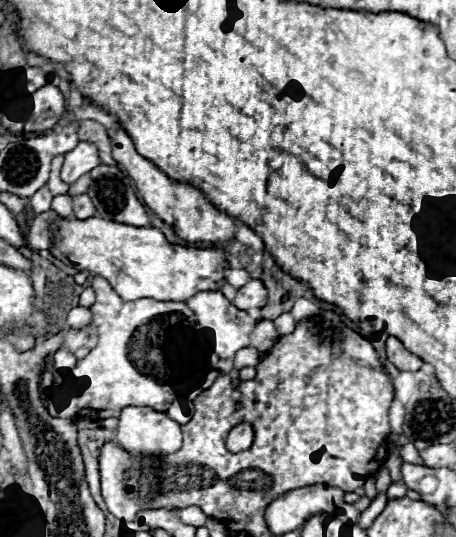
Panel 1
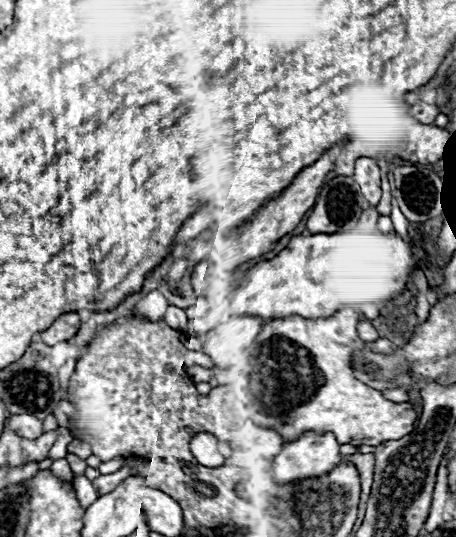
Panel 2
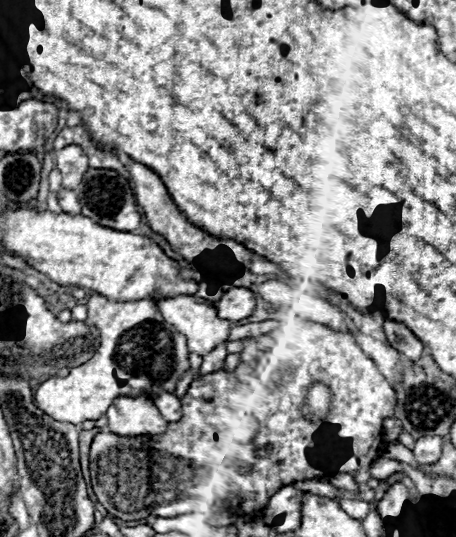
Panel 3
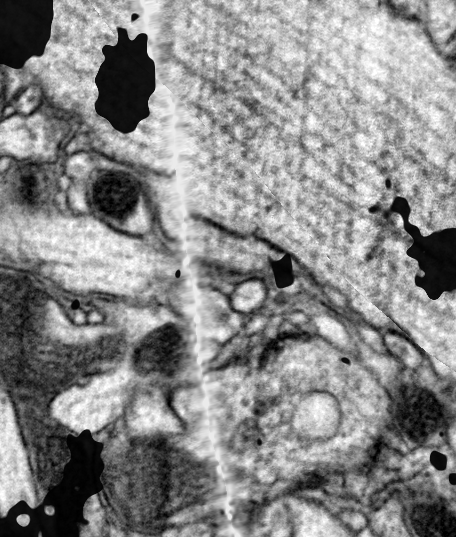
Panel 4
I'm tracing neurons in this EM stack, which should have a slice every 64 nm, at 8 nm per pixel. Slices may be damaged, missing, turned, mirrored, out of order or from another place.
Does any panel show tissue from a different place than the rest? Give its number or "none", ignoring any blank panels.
none

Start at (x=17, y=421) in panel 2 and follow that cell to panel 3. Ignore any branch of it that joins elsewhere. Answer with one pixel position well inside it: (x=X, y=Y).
(x=428, y=451)

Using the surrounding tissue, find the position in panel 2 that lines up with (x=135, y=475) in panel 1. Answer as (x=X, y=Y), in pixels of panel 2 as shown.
(x=320, y=511)

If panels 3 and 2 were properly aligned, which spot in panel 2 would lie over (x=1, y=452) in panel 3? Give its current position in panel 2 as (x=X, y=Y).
(x=452, y=467)

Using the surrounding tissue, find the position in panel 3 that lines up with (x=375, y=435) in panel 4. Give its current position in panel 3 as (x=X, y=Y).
(x=376, y=424)

